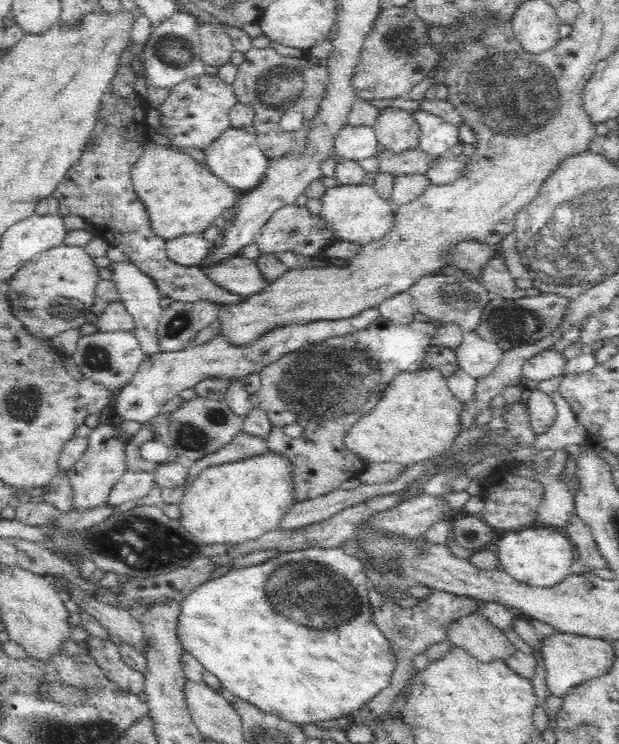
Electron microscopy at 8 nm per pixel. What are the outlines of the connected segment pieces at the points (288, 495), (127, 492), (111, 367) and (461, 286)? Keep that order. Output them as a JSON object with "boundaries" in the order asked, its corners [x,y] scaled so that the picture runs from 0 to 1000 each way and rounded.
{"boundaries":[[[[433,602],[426,609],[402,616],[338,626],[320,637],[320,642],[300,657],[300,664],[288,677],[296,711],[307,715],[310,723],[333,731],[386,731],[451,711],[456,696],[481,675],[477,671],[477,634],[478,625],[472,617]]],[[[205,632],[178,656],[173,676],[192,680],[208,672],[226,672],[242,661],[249,645],[247,636]]],[[[157,442],[155,446],[145,446],[145,449],[131,449],[116,477],[123,491],[129,499],[136,500],[136,504],[142,504],[149,511],[174,520],[186,532],[213,511],[215,504],[228,492],[228,487],[233,487],[234,478],[218,442]]],[[[695,366],[672,374],[672,379],[659,387],[666,402],[666,414],[688,425],[711,429],[716,433],[733,433],[745,438],[748,446],[767,444],[779,414],[785,411],[792,398],[775,376],[751,376],[724,368]]]]}

